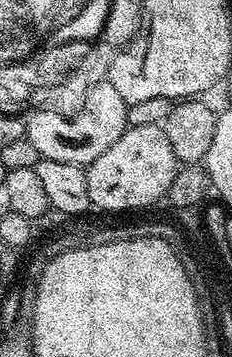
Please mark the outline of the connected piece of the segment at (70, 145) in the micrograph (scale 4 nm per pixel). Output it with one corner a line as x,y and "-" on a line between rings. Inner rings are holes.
108,81
98,83
86,95
82,108
69,119
58,111
34,111
25,116
26,134
24,138
32,141
38,156
52,161
68,161
79,165
89,165
104,153
126,132
126,109
124,97

